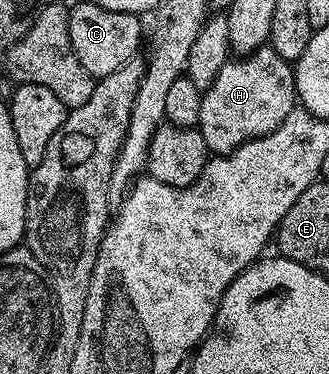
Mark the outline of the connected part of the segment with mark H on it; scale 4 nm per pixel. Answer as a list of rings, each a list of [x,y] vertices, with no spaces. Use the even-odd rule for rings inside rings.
[[[266,43],[253,53],[226,61],[223,71],[215,75],[215,83],[201,94],[196,128],[200,129],[210,154],[228,155],[243,143],[275,131],[297,104],[294,66]]]

